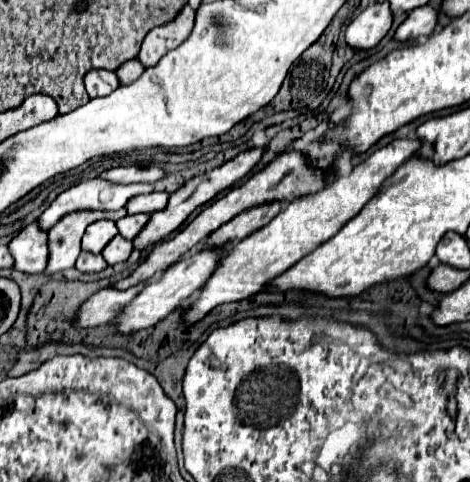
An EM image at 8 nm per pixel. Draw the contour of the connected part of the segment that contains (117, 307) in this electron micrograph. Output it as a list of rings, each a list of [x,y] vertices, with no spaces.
[[[139,283],[131,289],[117,289],[117,287],[105,287],[101,291],[97,291],[95,295],[91,295],[79,309],[79,315],[75,317],[79,327],[97,327],[97,325],[105,325],[117,319],[119,313],[123,313],[125,305],[129,301],[133,301],[133,297],[137,297],[137,293],[141,293],[141,289],[145,287],[145,283]]]

